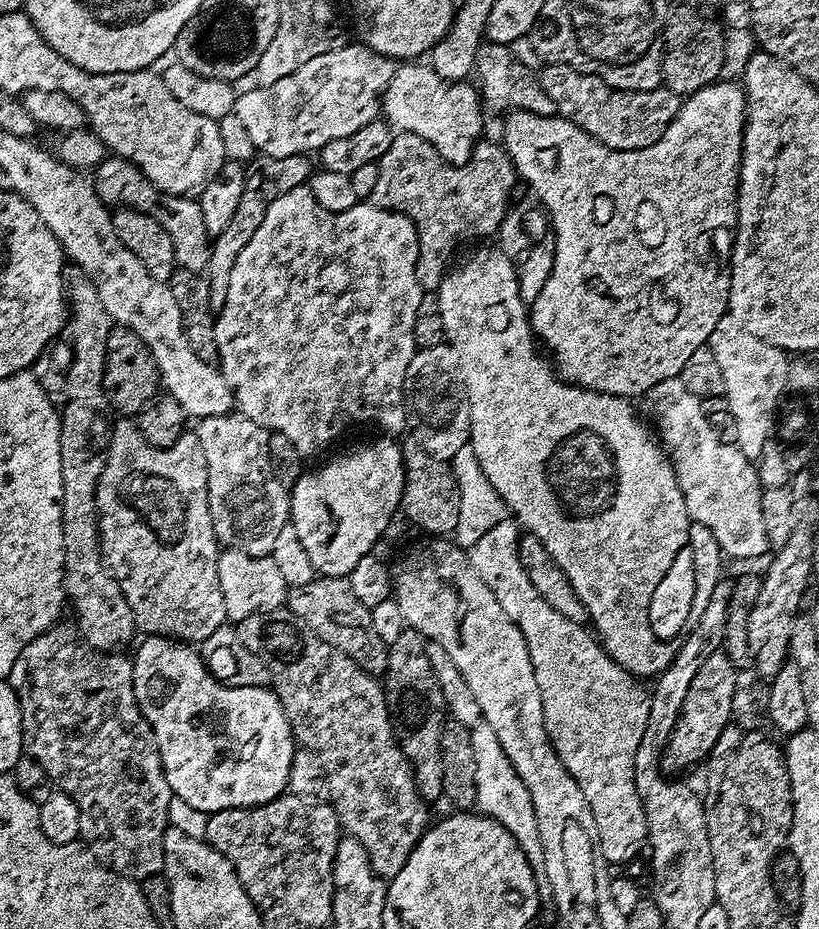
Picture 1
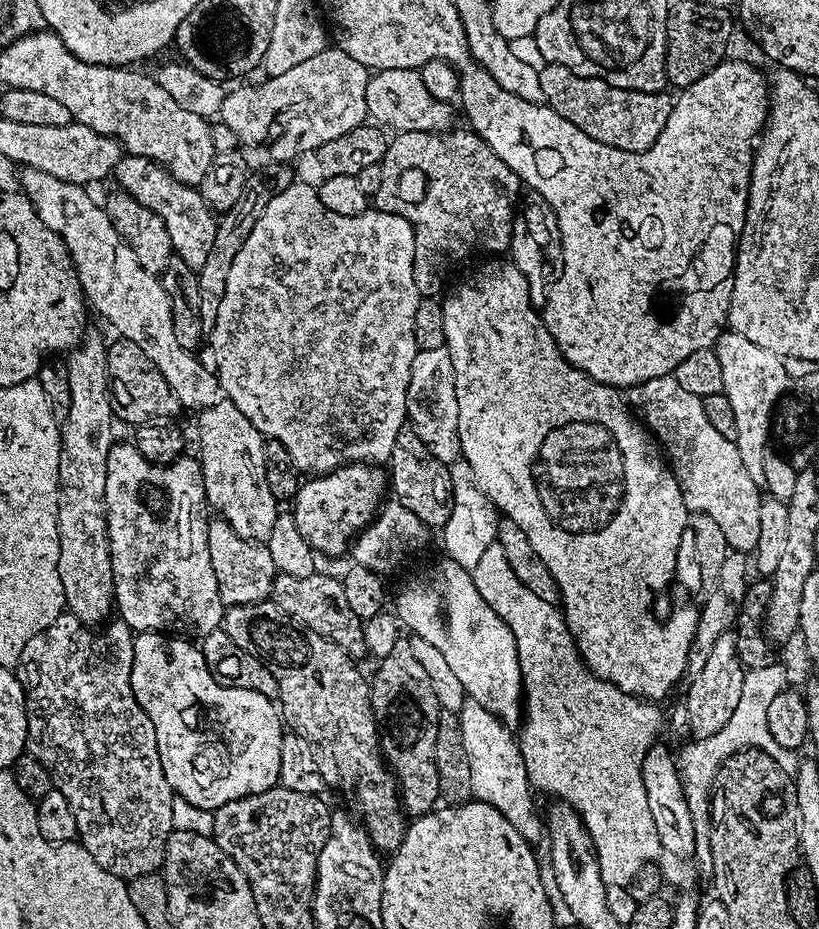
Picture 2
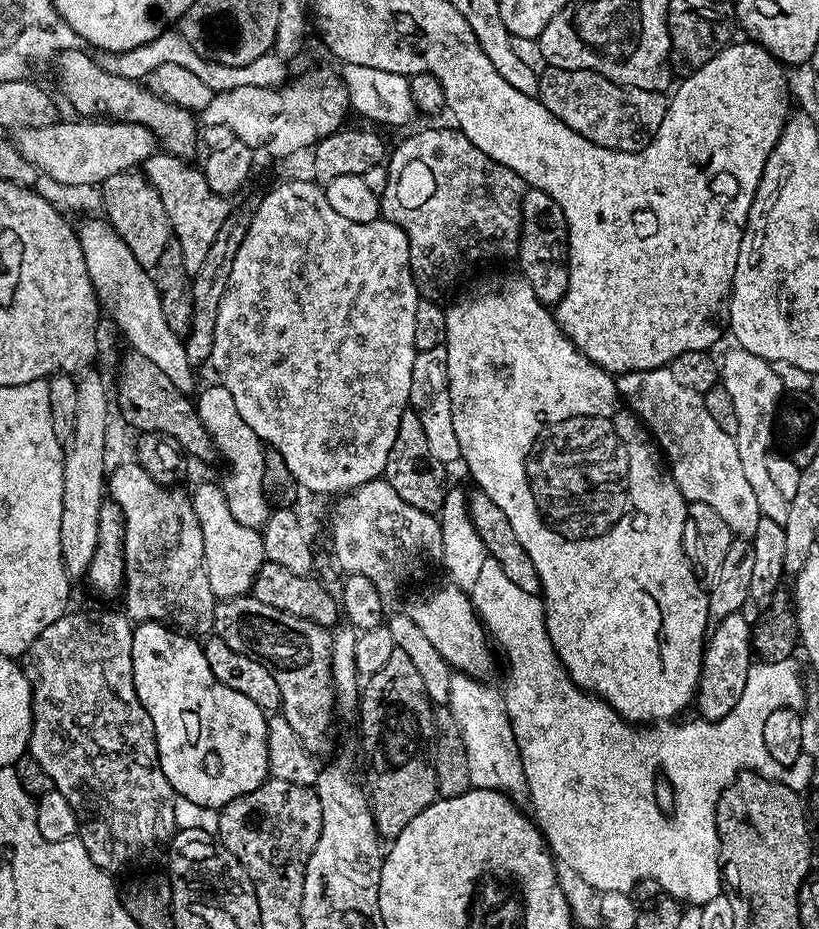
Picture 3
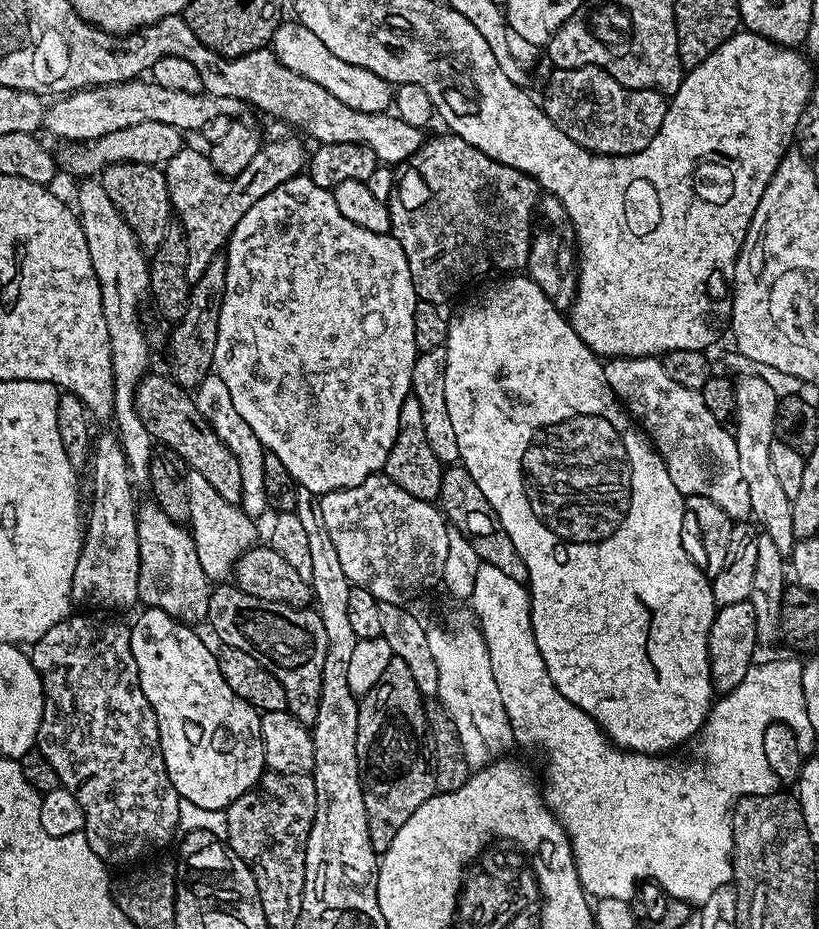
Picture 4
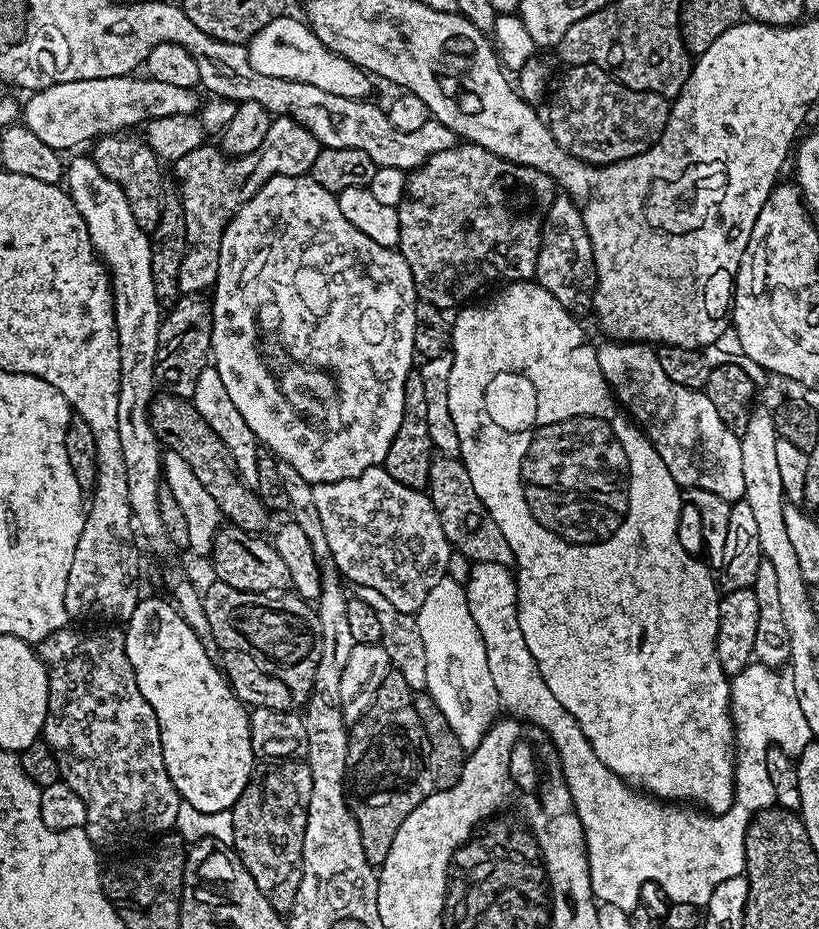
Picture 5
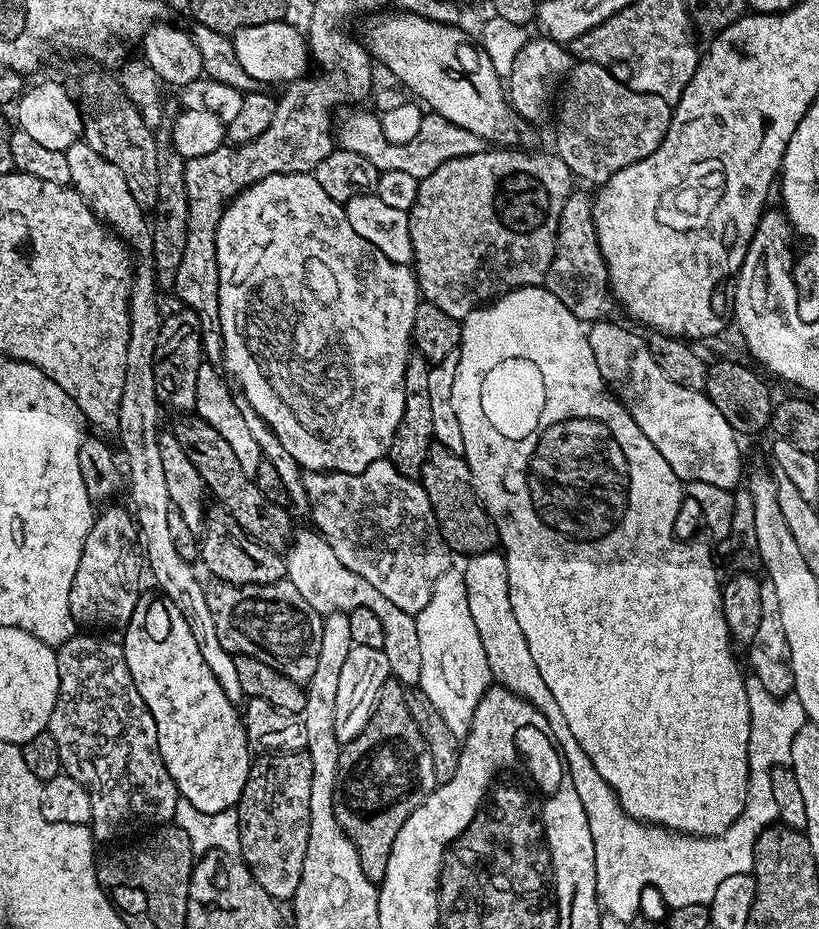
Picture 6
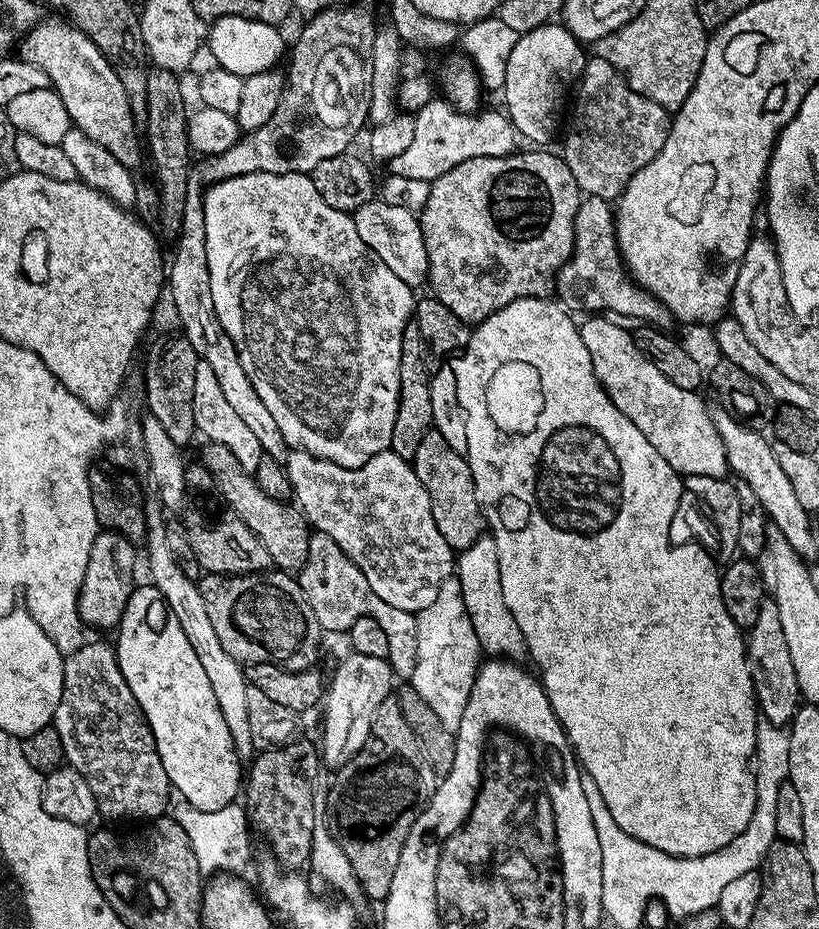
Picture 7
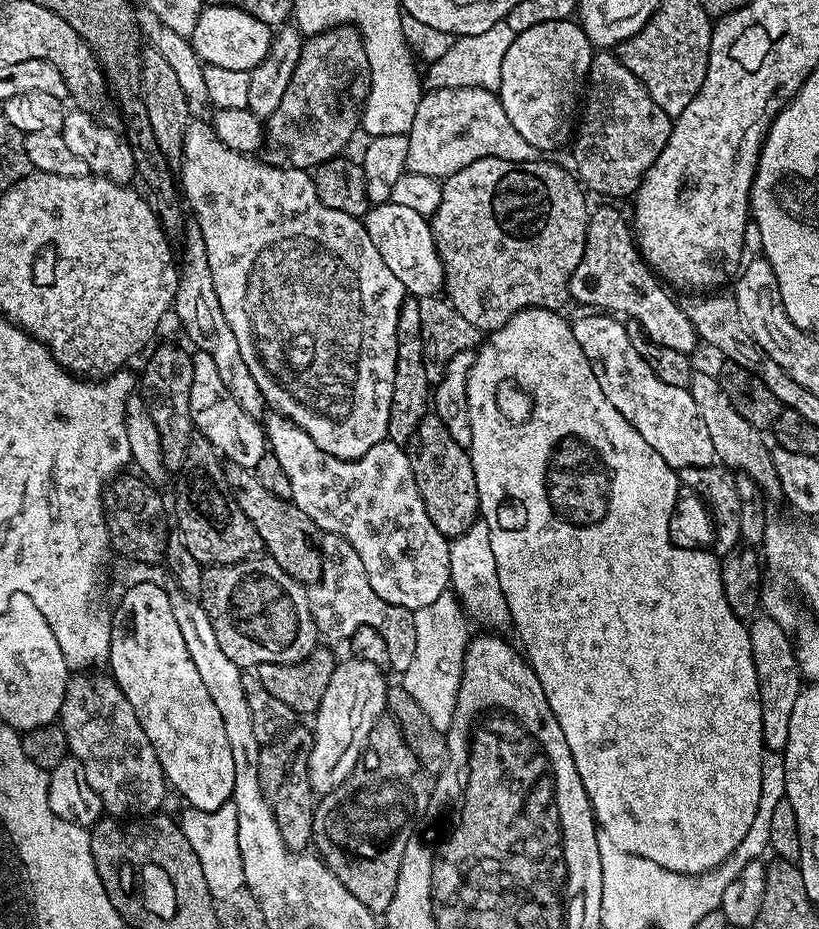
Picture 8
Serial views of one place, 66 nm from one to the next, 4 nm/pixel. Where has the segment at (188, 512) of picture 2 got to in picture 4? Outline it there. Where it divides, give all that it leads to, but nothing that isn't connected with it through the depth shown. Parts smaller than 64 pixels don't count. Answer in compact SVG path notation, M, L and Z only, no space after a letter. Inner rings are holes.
M154 502L141 503L136 513L137 548L140 555L138 574L139 603L157 608L182 620L189 626L199 625L208 618L210 581L198 562L192 534L183 524L176 524Z

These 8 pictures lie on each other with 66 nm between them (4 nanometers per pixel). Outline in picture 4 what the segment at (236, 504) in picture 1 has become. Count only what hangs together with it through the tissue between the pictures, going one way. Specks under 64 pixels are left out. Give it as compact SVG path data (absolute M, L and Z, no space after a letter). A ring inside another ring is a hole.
M209 374L194 390L194 399L198 410L202 410L202 414L210 422L214 434L218 434L218 438L228 447L230 454L238 458L238 470L242 470L239 507L246 515L259 518L263 512L269 511L266 490L262 486L262 458L266 451L264 443L258 438L258 434L254 434L254 430L250 430L249 424L242 419L242 414L238 414L238 409L234 407L230 398L230 390L226 390L226 382L222 382L220 376Z

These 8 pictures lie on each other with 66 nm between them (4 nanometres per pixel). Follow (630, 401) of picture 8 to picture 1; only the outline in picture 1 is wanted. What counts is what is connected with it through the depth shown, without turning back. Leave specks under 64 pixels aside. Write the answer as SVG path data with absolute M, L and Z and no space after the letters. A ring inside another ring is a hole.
M678 378L658 382L658 386L646 390L642 397L648 411L647 419L668 454L682 490L689 521L706 526L706 530L718 538L718 546L725 557L752 560L770 548L766 522L762 522L762 489L756 465L735 444L718 442L718 434L710 430L700 402L700 397L690 394Z

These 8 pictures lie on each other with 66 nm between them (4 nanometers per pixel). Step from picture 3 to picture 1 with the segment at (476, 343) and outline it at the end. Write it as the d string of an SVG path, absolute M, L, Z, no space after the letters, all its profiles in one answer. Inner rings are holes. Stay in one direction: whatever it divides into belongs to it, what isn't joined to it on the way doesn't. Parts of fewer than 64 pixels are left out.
M499 247L484 248L476 252L461 268L453 267L445 275L438 291L438 306L442 310L442 326L447 344L456 351L458 361L458 375L464 390L464 397L468 399L468 413L470 426L468 427L468 444L472 446L481 467L494 490L504 499L509 513L531 535L546 546L550 558L566 574L574 594L582 602L582 606L589 614L591 627L600 641L601 647L607 652L610 659L618 666L625 668L631 676L637 678L655 678L664 672L672 661L674 648L667 640L659 640L650 630L647 621L647 607L650 605L650 596L662 576L669 570L676 552L682 550L688 542L688 511L686 502L682 498L682 490L676 481L672 464L668 461L668 454L658 443L653 429L643 419L636 417L629 401L623 396L611 396L605 392L594 392L589 388L577 388L575 384L568 384L560 379L555 367L547 359L544 360L536 353L538 341L532 331L529 305L524 303L518 290L518 278L510 258L501 252Z

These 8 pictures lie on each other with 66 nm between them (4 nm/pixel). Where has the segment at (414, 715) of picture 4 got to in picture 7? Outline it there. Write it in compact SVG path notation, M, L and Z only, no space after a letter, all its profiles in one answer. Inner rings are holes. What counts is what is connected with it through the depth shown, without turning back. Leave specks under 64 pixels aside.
M389 694L386 699L380 703L378 710L372 719L370 726L370 734L366 738L366 742L362 746L362 750L358 750L358 754L354 754L354 758L350 758L335 773L336 781L332 784L332 789L328 792L328 820L329 825L334 826L335 835L338 837L342 850L350 858L350 862L356 871L356 877L360 883L361 893L376 902L382 902L390 894L390 882L394 882L394 870L398 867L398 858L402 858L402 846L406 846L406 834L410 834L410 826L414 826L414 822L419 818L420 811L424 809L428 801L432 799L432 795L436 792L438 777L436 771L430 766L430 762L424 756L422 746L418 742L418 738L414 734L414 730L410 730L410 722L406 722L406 718L402 714L402 706L399 699L395 695Z

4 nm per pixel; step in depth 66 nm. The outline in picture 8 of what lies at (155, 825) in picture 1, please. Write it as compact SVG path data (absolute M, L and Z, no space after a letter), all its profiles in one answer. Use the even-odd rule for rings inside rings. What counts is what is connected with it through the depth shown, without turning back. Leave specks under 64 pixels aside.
M76 674L68 681L58 723L68 739L68 751L84 764L86 782L94 786L104 804L104 812L116 818L150 816L161 811L170 785L158 762L156 747L150 742L134 706L122 694L111 675Z

